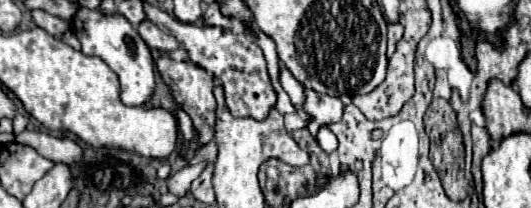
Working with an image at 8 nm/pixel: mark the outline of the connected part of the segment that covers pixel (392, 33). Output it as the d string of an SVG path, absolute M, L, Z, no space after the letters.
M401 22L389 24L389 48L387 48L387 58L391 58L391 56L395 54L395 46L397 46L397 42L401 40L401 36L403 36L403 26L401 26Z

